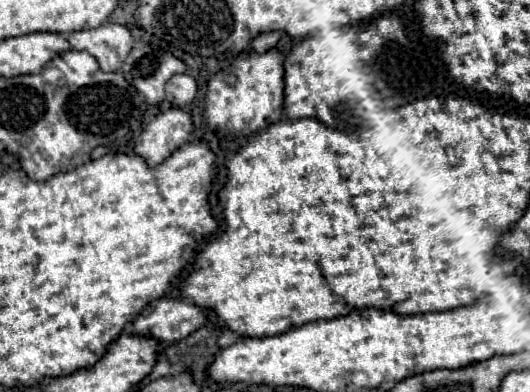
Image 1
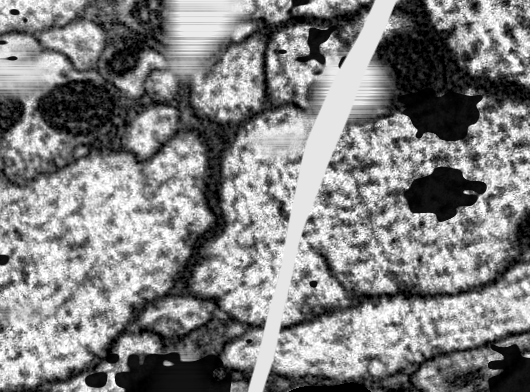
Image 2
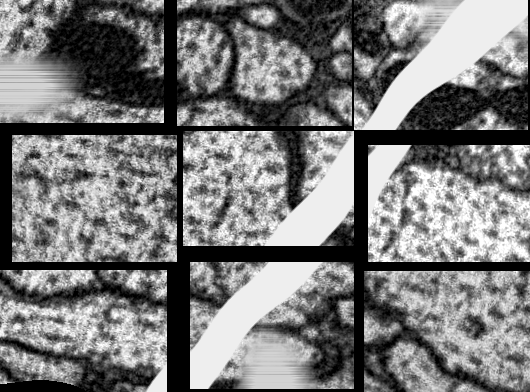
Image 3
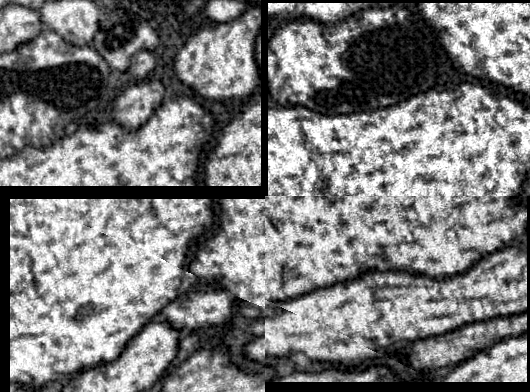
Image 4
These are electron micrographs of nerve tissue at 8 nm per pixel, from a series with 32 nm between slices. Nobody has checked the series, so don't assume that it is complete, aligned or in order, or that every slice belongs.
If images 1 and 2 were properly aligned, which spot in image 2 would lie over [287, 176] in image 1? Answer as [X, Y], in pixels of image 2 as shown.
[272, 165]

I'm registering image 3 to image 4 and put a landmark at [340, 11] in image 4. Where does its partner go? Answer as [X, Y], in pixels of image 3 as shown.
[144, 5]

